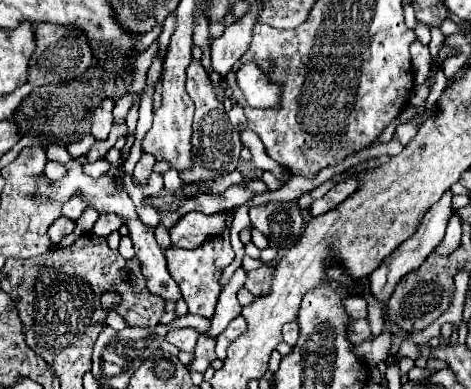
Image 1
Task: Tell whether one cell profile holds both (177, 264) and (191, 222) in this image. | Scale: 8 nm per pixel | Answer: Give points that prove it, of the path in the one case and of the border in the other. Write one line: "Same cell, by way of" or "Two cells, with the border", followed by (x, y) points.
Two cells, with the border (173, 249), (197, 249), (201, 247), (201, 244), (205, 243), (205, 240), (209, 240), (213, 236), (220, 236), (225, 231), (225, 228), (227, 228)

